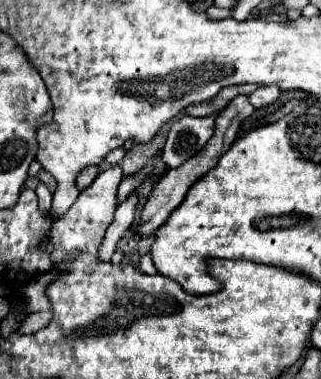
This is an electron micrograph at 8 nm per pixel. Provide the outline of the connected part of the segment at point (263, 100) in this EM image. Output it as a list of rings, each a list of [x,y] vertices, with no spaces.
[[[263,85],[263,87],[259,87],[257,91],[251,93],[251,103],[253,103],[257,109],[269,107],[271,103],[279,101],[281,93],[283,93],[283,91],[281,91],[277,85]]]

